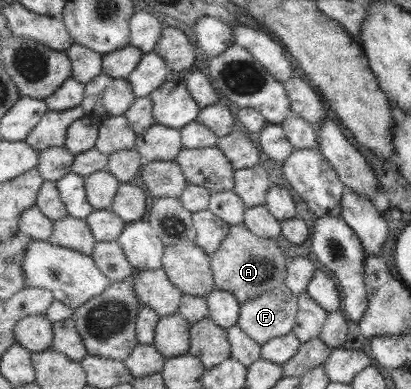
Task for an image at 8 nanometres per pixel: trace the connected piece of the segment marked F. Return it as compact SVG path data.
M279 287L242 303L237 323L252 339L264 345L269 339L288 334L296 315L296 296Z

